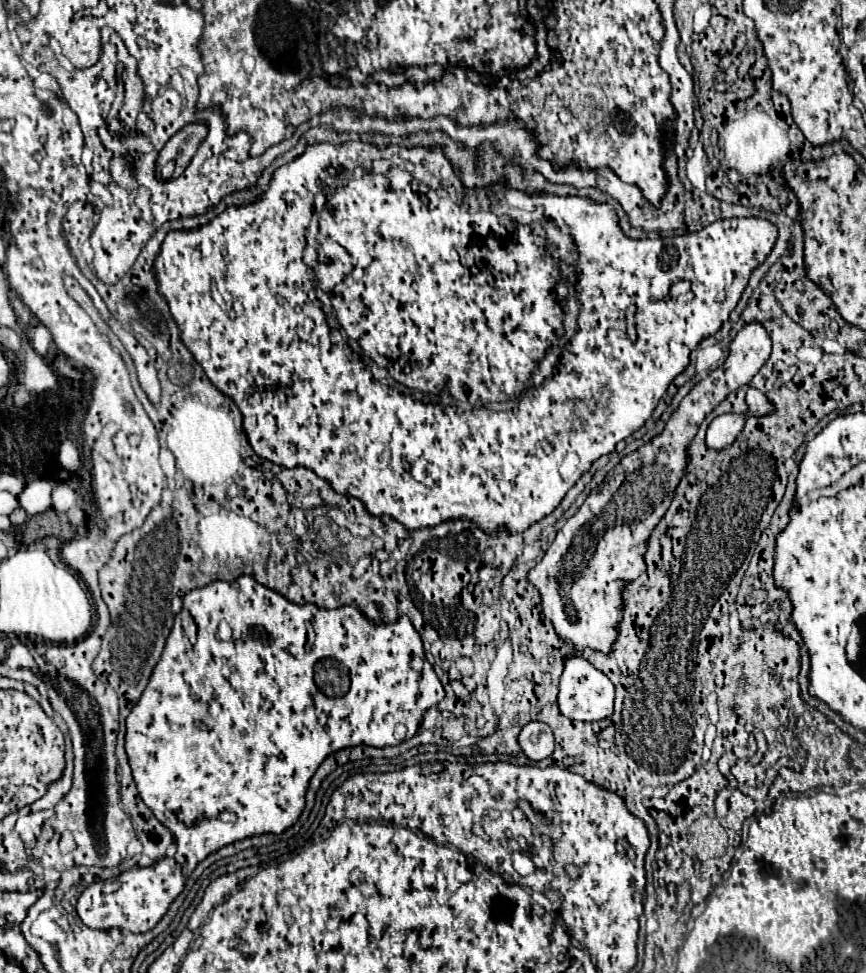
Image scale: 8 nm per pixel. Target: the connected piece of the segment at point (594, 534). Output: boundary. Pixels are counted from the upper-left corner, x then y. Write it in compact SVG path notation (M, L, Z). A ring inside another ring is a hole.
M750 323L738 331L724 365L692 387L658 437L622 457L606 475L606 481L592 489L584 505L558 531L544 559L528 573L530 583L540 591L544 615L552 621L558 637L578 653L586 647L604 655L614 649L618 637L616 625L622 621L622 591L646 571L644 553L648 539L674 499L674 491L688 465L690 441L706 415L728 393L748 383L760 371L770 357L770 345L770 335L760 323ZM592 539L596 545L586 545Z

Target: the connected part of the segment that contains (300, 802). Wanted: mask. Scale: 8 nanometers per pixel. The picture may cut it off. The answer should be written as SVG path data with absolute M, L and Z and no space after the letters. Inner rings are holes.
M240 575L238 577L238 589L232 583L226 583L222 580L214 581L206 587L202 587L202 589L194 589L184 597L184 609L188 609L192 613L192 619L196 623L196 641L190 641L190 637L186 635L182 621L178 617L176 625L172 627L172 633L166 639L164 653L162 653L162 657L160 657L160 661L154 669L154 675L150 677L150 683L148 683L142 699L136 703L130 717L126 719L126 729L128 729L128 733L126 733L126 753L130 757L130 767L132 767L132 775L134 775L134 781L138 785L140 797L150 807L154 817L164 827L168 827L172 831L178 849L176 849L174 857L164 857L150 867L134 867L134 869L120 873L114 879L96 881L96 883L88 885L82 891L82 895L78 897L76 909L78 909L82 923L90 929L118 927L118 929L128 929L132 933L146 933L146 931L154 929L156 923L166 915L170 903L182 893L184 883L190 877L190 873L210 853L218 851L224 845L230 845L234 841L240 841L240 839L246 839L246 837L252 837L252 835L282 833L288 827L292 827L296 823L296 819L300 817L302 809L304 809L304 795L306 795L306 789L308 789L312 775L316 773L320 763L330 753L340 751L344 747L356 747L356 745L362 745L362 743L372 745L372 747L398 745L398 741L394 739L394 727L398 723L404 723L406 729L408 729L406 739L414 737L416 731L418 731L418 725L422 723L426 709L444 699L444 687L442 687L440 679L436 677L432 665L426 661L424 649L422 649L422 639L420 639L418 631L414 629L414 625L410 623L410 619L406 615L400 615L396 623L374 623L374 621L366 619L366 615L362 615L360 609L348 607L348 605L342 605L338 609L322 609L314 603L296 605L296 603L290 603L284 595L260 585L252 575ZM220 621L226 621L232 627L232 639L226 641L226 643L216 639L216 627L218 627ZM318 655L338 655L338 659L342 659L342 663L336 657L318 659ZM222 811L236 813L236 821L234 823L220 821L218 815Z

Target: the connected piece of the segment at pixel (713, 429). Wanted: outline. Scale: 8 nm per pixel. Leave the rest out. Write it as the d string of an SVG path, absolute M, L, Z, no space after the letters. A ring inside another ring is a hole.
M726 413L726 415L716 417L710 423L708 433L706 433L708 447L722 449L722 447L730 445L736 439L736 435L742 431L746 419L748 419L748 415L738 415L738 413Z

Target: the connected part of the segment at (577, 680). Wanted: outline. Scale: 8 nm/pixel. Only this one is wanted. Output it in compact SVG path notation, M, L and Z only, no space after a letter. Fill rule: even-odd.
M570 657L566 661L564 673L560 677L560 693L558 693L558 709L564 717L568 719L578 719L578 721L600 721L612 715L614 707L614 685L612 681L598 671L594 665L590 665L584 657ZM572 687L572 689L564 689Z

